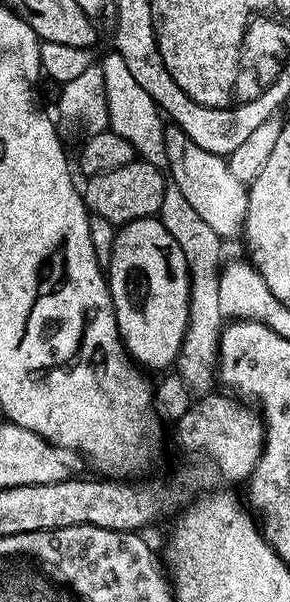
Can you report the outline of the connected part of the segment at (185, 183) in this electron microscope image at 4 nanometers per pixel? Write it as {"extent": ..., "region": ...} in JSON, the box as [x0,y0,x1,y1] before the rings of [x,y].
{"extent":[163,126,250,237],"region":[[[177,126],[167,127],[163,140],[170,163],[168,176],[173,187],[184,194],[184,199],[192,206],[192,210],[196,210],[196,214],[200,214],[200,218],[204,218],[204,222],[208,222],[208,226],[212,226],[218,236],[241,237],[246,227],[250,193],[247,184],[240,182],[240,178],[228,170],[227,157],[217,156],[215,152],[196,146],[196,142],[192,142],[192,138],[188,138],[188,134],[184,134],[184,130]]]}

